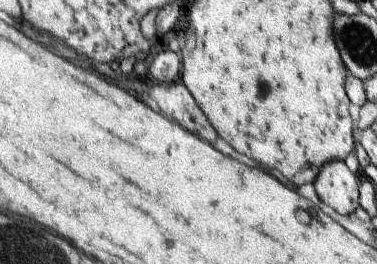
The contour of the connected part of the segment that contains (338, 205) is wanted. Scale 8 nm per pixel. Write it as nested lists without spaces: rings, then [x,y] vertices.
[[[329,161],[320,168],[317,178],[314,180],[314,187],[321,199],[322,204],[328,205],[333,211],[337,211],[339,215],[349,215],[355,212],[359,207],[359,186],[360,181],[344,161]]]

